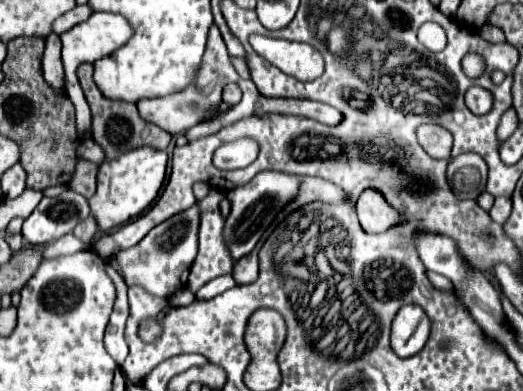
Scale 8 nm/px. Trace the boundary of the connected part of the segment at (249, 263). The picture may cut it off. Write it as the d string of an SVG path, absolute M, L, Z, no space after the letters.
M256 246L256 250L252 250L234 264L232 276L238 284L252 284L258 278L258 250L260 246Z

